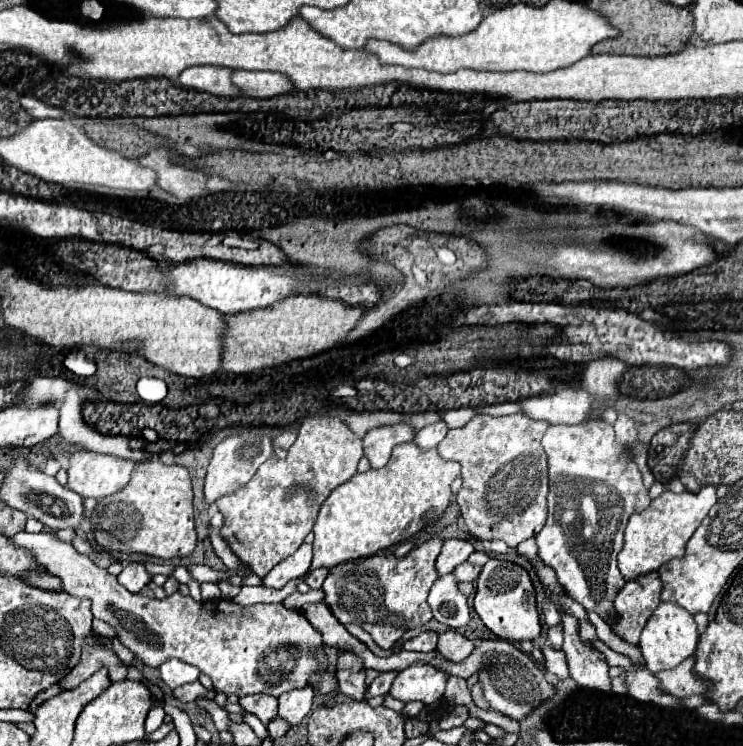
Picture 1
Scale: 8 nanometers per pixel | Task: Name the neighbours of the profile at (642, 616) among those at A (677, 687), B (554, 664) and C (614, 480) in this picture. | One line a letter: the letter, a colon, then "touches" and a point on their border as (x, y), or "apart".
A: apart
B: apart
C: touches (613, 599)

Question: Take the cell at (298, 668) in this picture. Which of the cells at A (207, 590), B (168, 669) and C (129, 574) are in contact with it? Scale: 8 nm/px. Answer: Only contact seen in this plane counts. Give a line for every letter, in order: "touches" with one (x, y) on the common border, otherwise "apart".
A: touches (213, 600)
B: touches (180, 660)
C: touches (126, 588)

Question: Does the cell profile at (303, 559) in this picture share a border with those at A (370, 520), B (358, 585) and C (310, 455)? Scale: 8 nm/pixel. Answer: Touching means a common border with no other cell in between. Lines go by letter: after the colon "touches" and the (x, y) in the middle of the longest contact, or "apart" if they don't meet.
A: touches (312, 557)
B: apart
C: touches (283, 559)

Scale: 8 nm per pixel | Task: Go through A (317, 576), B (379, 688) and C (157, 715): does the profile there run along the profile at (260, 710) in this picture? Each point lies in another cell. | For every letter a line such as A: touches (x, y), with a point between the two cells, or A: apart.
A: apart
B: apart
C: apart

